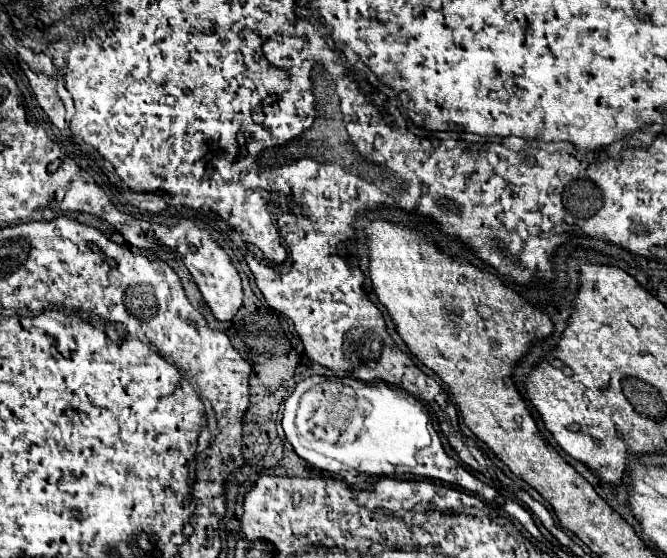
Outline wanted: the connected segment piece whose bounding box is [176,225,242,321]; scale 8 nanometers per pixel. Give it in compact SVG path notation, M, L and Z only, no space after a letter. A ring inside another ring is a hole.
M190 225L190 243L186 245L180 245L176 249L184 261L184 265L188 267L188 271L192 273L204 301L208 303L208 307L212 309L214 317L218 321L230 321L236 311L242 307L242 283L240 283L240 275L238 271L234 269L234 265L230 263L226 251L222 247L218 247L210 235L202 229L198 229L196 225L192 227Z

